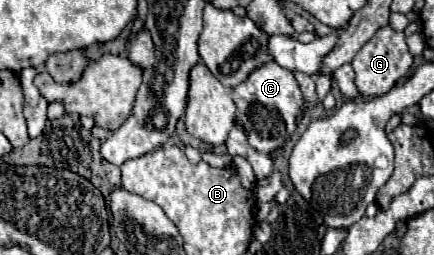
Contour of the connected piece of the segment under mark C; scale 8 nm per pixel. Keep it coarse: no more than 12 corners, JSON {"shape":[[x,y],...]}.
{"shape":[[271,61],[233,87],[249,145],[271,153],[295,133],[303,95]]}

